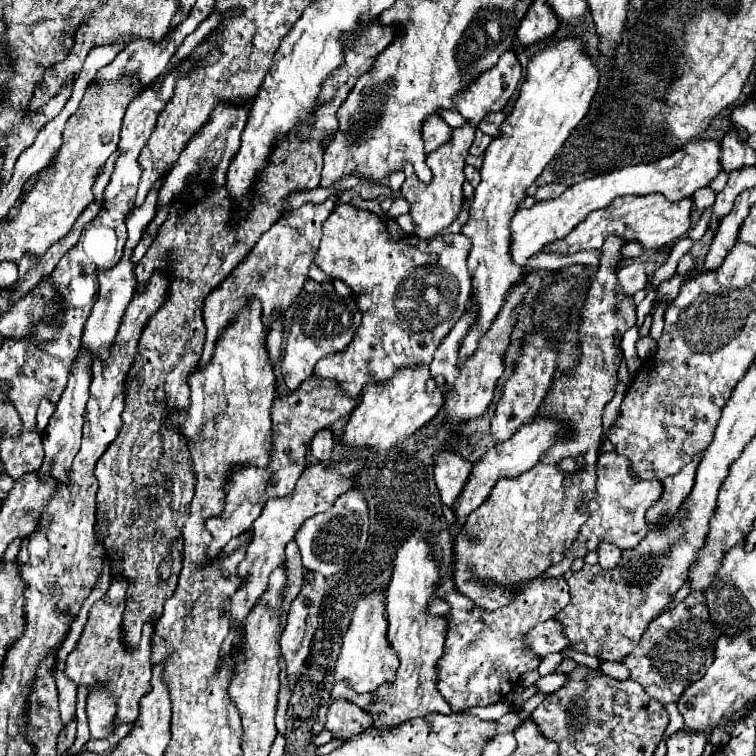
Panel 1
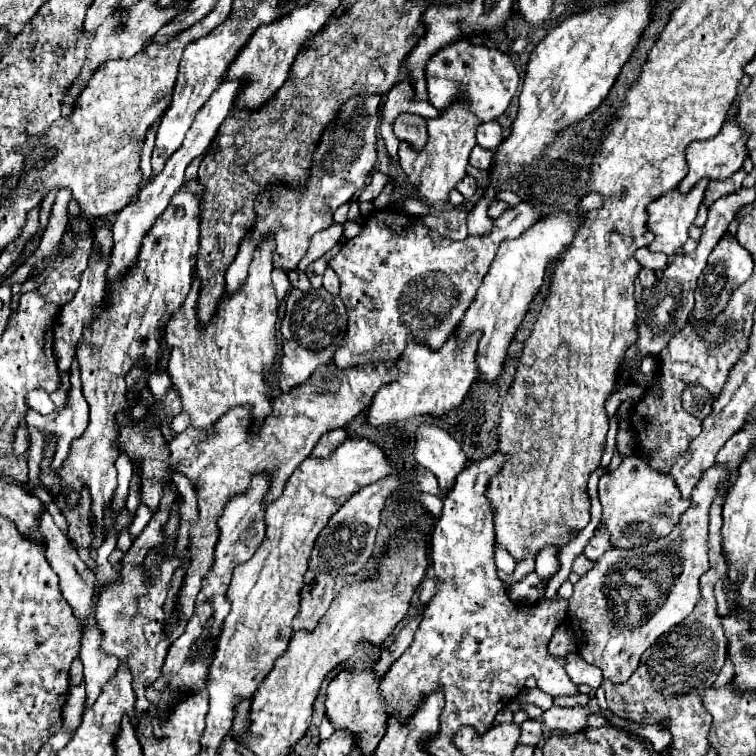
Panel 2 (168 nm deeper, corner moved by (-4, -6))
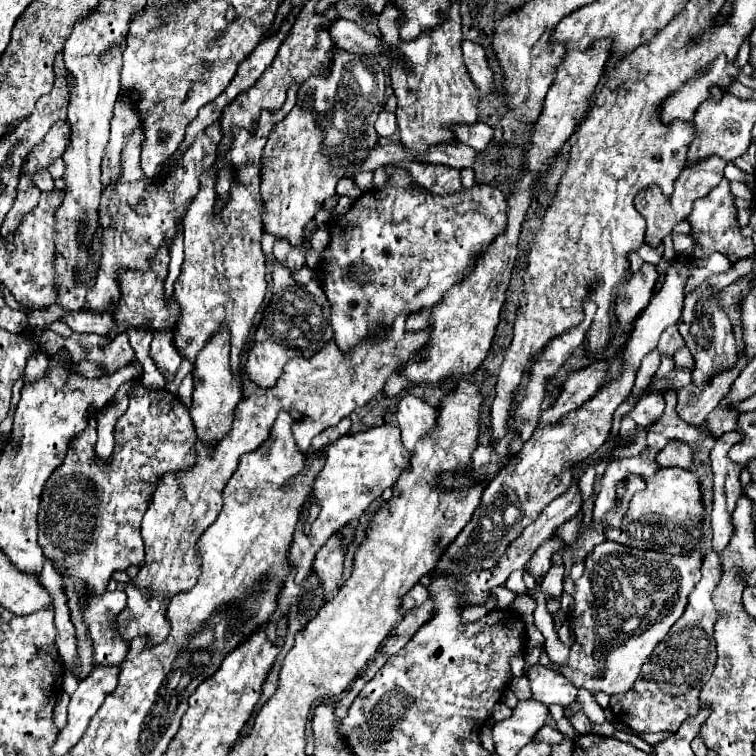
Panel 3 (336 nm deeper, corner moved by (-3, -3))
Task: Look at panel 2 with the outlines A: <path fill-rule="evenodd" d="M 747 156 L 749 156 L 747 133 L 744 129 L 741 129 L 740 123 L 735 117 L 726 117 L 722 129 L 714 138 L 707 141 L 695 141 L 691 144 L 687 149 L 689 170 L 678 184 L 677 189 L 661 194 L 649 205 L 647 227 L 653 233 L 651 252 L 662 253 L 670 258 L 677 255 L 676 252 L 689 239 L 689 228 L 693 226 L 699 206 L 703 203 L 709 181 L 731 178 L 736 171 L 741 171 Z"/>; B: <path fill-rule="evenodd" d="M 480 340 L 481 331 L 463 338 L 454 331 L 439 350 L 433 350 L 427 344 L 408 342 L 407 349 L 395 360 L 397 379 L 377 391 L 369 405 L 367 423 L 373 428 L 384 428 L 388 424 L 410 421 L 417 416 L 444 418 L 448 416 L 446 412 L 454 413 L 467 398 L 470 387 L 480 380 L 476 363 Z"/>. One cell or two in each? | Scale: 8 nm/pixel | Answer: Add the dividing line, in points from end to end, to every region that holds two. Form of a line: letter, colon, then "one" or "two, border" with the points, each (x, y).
A: two, border (709, 180), (704, 177), (685, 193), (681, 193), (677, 188)
B: one

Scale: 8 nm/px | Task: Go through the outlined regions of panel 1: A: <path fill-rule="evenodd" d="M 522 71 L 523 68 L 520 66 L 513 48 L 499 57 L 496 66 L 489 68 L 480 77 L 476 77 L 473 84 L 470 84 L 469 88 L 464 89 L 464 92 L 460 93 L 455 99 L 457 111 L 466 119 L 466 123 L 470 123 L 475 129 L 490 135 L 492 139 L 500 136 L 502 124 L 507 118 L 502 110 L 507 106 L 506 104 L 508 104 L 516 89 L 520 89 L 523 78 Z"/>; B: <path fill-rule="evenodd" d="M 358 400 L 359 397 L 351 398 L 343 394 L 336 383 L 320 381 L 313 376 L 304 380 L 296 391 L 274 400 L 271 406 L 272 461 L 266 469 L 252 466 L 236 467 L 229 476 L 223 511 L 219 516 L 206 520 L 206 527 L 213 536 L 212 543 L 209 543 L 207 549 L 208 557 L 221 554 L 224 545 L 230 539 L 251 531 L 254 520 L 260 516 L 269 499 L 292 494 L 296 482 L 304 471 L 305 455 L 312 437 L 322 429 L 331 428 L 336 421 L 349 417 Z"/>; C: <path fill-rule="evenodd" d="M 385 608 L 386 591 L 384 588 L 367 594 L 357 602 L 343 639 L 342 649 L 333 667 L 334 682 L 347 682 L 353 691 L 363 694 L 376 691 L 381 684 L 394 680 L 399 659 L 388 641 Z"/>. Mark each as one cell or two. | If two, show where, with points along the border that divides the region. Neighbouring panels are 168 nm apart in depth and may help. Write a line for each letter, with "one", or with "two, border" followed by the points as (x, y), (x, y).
A: two, border (501, 111), (490, 111), (476, 125), (477, 128)
B: one
C: one

